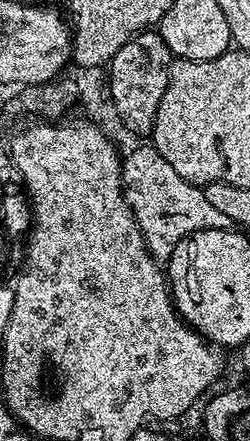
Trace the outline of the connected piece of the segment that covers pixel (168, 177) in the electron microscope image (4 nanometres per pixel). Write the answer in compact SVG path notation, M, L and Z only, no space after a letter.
M152 146L124 153L121 161L121 188L125 191L125 200L133 211L147 250L158 262L168 261L173 247L193 232L234 227L227 214L219 214L219 210L207 202L204 187L179 178L179 173L167 163L167 158L163 158L163 154L159 154L159 150Z

